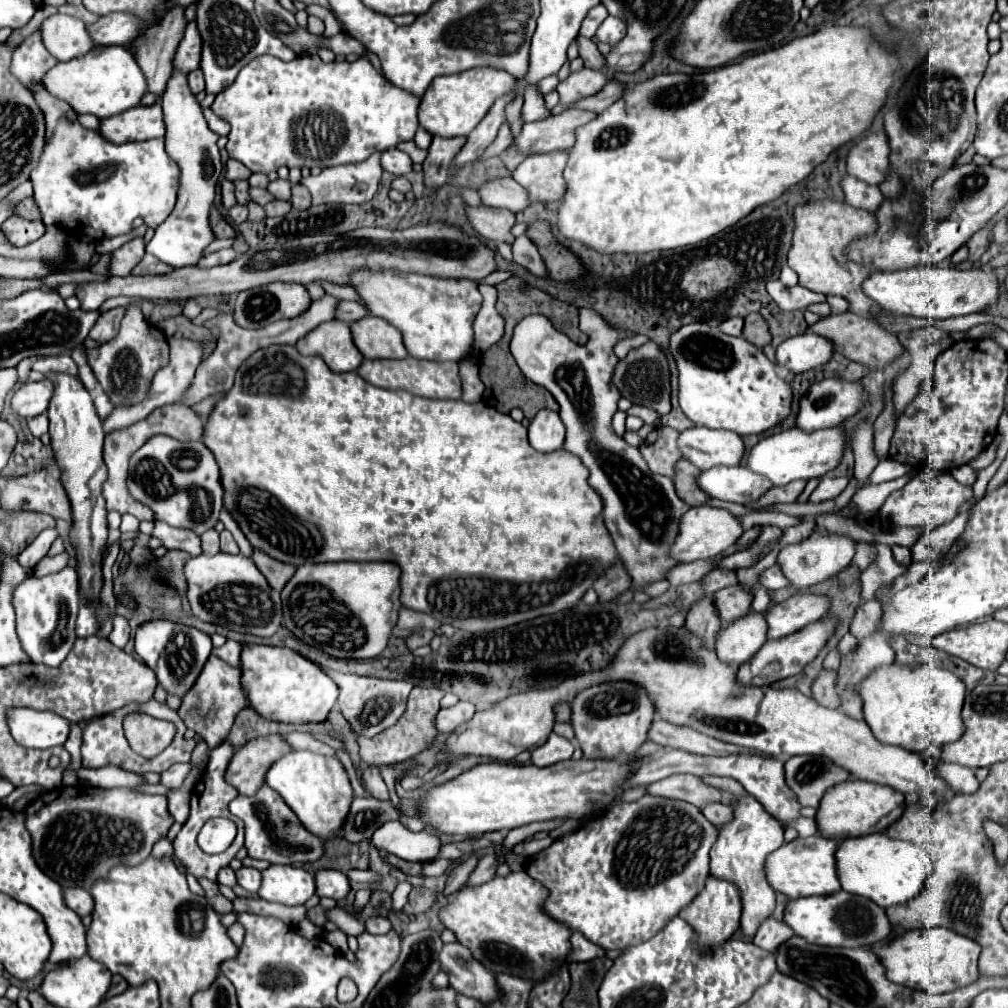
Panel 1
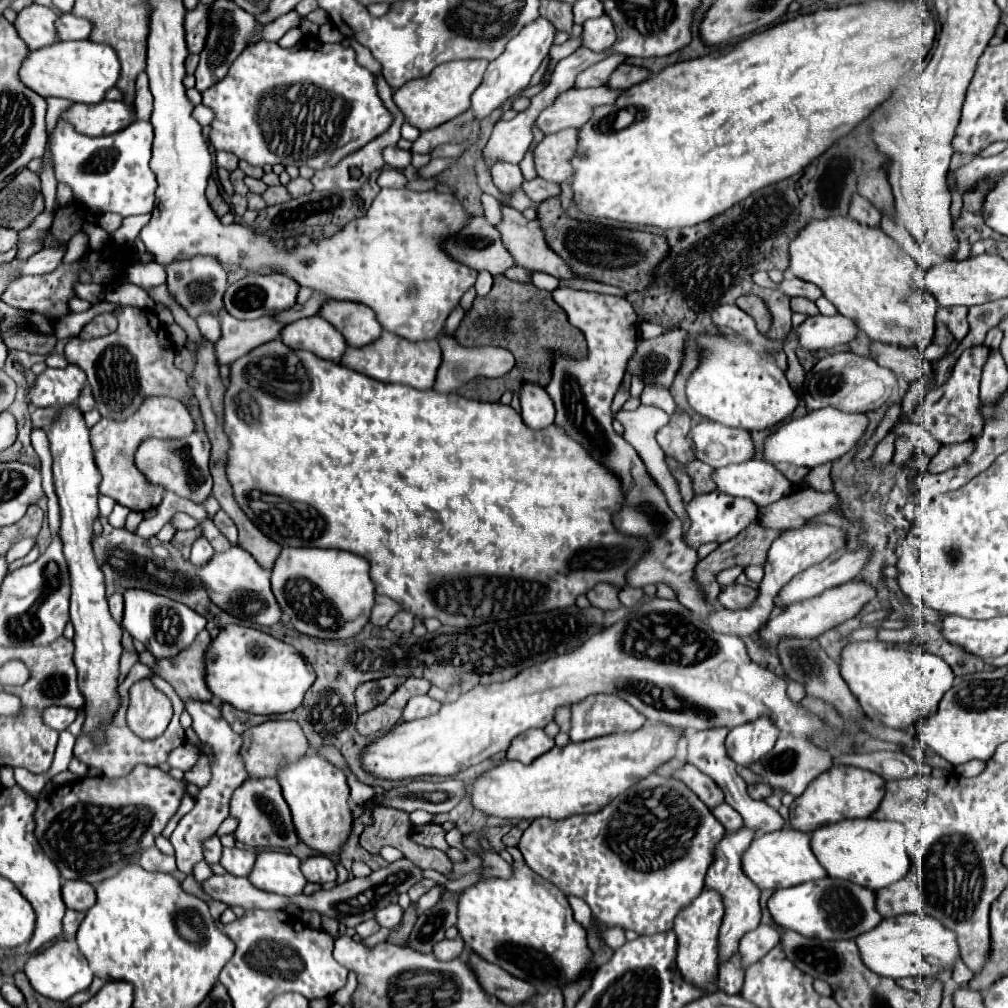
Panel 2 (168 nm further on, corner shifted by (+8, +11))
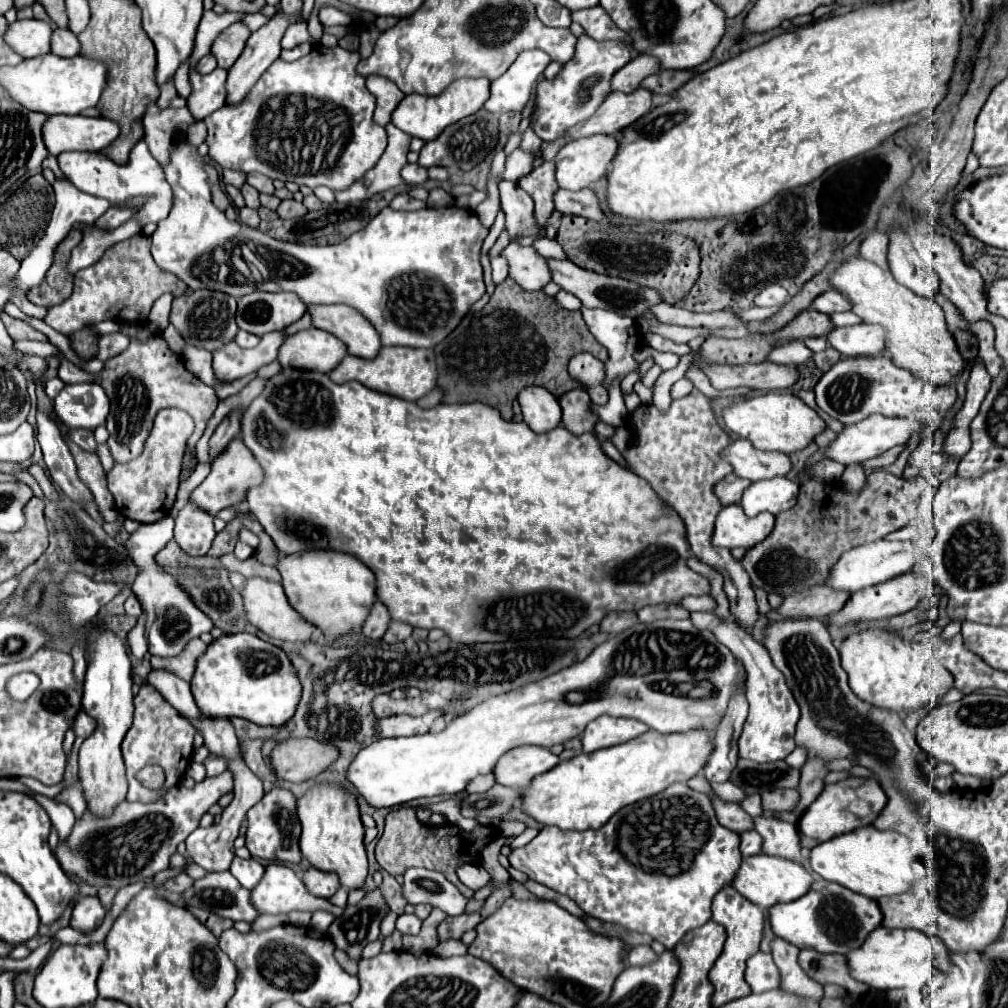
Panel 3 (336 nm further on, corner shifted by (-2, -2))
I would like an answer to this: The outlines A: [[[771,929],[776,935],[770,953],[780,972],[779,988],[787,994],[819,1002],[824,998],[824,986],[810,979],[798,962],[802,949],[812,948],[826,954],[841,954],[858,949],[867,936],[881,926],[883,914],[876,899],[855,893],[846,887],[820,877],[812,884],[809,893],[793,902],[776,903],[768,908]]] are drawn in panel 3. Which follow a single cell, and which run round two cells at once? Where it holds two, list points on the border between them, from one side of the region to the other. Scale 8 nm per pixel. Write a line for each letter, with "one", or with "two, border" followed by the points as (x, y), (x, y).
A: two, border (776, 936), (795, 944), (801, 949)

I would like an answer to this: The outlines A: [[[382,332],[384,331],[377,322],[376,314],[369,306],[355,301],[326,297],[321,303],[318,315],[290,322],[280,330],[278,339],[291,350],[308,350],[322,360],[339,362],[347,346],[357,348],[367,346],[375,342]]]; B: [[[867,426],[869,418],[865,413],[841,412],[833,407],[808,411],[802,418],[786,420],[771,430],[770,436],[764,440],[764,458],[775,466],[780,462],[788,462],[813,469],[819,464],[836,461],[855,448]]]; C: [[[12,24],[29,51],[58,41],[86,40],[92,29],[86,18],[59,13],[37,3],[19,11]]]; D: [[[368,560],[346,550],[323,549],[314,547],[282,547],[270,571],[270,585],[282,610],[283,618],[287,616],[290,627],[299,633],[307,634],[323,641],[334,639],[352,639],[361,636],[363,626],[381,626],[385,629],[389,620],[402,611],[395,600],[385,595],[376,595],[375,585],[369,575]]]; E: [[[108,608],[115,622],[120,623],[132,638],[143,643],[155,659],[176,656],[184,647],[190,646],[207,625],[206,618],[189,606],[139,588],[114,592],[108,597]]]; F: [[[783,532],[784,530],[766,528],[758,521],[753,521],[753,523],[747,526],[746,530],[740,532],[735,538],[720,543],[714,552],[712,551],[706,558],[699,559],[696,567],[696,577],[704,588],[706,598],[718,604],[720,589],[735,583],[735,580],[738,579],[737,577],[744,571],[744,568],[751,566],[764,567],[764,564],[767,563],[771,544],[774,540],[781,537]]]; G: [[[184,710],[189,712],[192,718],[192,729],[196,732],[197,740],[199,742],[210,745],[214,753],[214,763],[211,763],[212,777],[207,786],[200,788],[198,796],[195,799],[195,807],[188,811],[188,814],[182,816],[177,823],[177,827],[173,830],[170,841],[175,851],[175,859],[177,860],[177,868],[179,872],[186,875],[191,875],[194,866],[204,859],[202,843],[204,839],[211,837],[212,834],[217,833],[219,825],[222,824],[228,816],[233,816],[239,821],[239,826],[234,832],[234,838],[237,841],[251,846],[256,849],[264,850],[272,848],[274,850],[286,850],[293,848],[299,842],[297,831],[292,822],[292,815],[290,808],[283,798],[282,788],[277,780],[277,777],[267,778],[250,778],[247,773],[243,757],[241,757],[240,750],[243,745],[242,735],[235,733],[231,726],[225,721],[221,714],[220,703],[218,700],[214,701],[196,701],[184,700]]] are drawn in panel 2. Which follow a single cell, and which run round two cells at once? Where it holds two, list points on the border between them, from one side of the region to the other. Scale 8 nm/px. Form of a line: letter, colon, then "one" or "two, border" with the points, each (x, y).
A: two, border (318, 316), (326, 319), (342, 335), (348, 345)
B: one
C: two, border (59, 13), (54, 19), (55, 36), (58, 40)
D: two, border (376, 595), (368, 615), (369, 625)
E: two, border (122, 592), (123, 614), (120, 623)
F: two, border (743, 568), (735, 565), (719, 571), (715, 579), (721, 587)
G: two, border (249, 776), (232, 792), (229, 801), (230, 815)

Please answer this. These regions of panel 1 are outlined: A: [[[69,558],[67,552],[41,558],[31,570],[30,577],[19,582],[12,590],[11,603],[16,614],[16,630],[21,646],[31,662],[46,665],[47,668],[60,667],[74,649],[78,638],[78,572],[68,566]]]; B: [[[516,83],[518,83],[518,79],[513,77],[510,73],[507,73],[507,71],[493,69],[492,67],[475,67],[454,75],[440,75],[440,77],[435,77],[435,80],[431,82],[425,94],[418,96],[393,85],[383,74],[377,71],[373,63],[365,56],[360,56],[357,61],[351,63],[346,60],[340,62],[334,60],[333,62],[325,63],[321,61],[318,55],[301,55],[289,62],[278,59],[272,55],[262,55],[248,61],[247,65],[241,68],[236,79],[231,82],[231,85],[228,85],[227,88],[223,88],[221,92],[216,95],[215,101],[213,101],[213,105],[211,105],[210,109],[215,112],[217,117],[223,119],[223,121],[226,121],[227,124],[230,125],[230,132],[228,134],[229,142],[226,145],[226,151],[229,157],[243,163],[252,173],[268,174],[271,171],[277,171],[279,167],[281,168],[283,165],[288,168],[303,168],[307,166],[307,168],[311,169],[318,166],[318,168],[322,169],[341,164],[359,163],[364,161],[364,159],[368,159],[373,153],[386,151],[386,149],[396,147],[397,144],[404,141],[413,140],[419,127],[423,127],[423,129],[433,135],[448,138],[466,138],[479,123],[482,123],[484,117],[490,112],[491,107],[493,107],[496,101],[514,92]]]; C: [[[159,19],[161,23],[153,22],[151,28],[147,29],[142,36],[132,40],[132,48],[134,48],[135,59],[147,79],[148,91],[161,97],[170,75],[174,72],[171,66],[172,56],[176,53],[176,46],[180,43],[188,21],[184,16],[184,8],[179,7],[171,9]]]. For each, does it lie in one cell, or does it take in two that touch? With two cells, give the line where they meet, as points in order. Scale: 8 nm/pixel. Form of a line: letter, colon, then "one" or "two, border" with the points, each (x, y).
A: two, border (68, 566), (46, 575), (36, 576), (31, 574)
B: two, border (421, 96), (417, 112), (420, 126)
C: one

